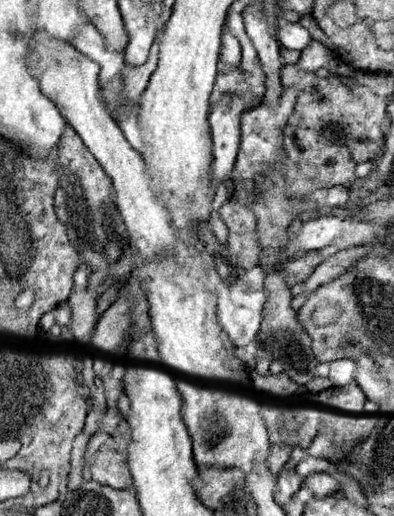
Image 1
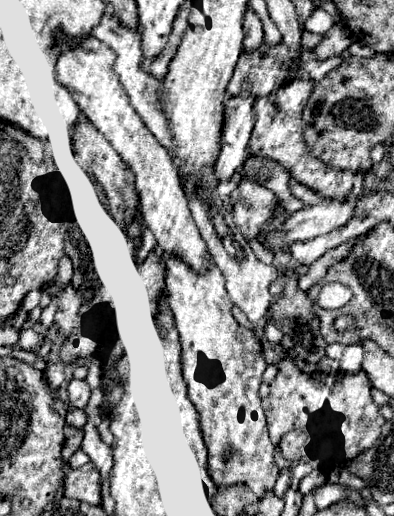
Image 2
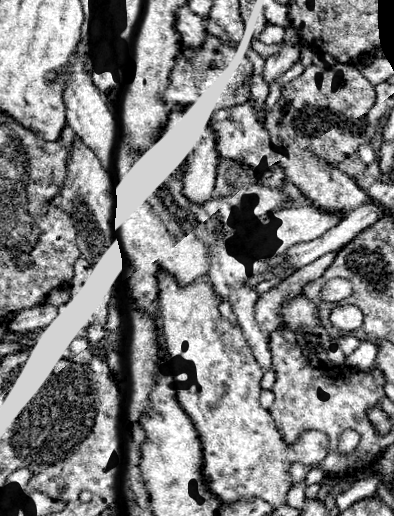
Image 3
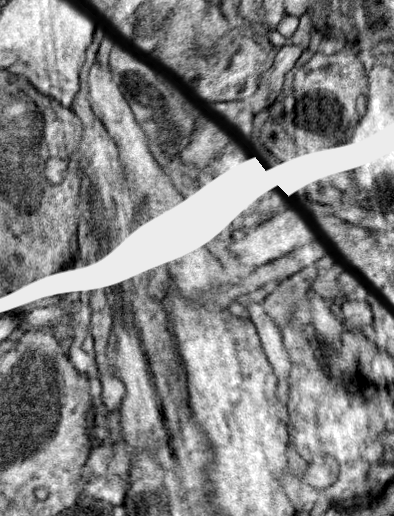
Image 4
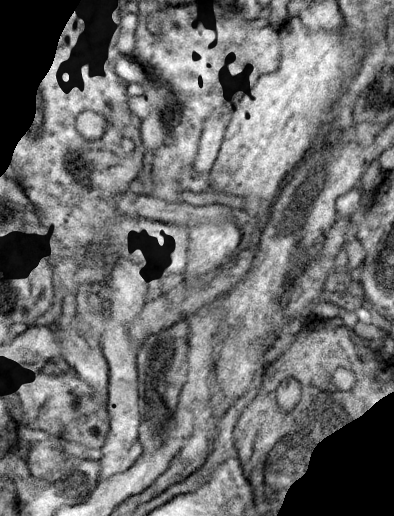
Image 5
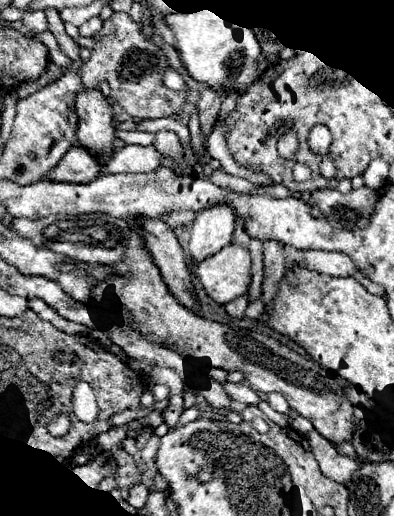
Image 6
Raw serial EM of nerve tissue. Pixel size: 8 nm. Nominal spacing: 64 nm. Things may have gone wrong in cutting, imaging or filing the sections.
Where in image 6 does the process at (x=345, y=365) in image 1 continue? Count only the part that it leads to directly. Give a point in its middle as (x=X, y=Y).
(x=377, y=176)

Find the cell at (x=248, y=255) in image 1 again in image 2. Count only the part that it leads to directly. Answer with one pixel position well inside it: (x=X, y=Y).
(x=253, y=205)

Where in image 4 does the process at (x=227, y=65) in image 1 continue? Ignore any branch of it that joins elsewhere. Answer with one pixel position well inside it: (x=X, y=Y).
(x=214, y=27)

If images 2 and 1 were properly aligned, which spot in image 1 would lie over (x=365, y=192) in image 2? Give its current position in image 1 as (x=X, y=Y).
(x=351, y=207)

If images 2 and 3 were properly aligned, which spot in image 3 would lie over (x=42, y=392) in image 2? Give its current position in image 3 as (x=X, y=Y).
(x=105, y=387)

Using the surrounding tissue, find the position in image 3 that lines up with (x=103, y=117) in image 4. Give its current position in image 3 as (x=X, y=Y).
(x=94, y=146)

